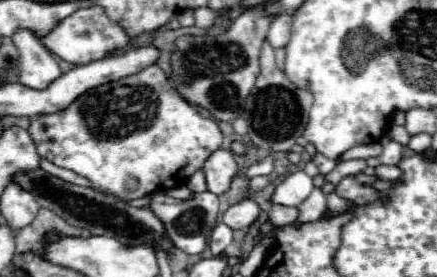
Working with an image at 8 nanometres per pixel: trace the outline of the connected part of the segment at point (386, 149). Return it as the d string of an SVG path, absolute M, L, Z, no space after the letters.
M395 140L385 142L385 144L383 144L383 152L381 152L381 156L379 156L379 162L381 162L381 164L397 166L397 164L401 162L401 158L403 158L403 148L405 148L405 146L397 144Z

